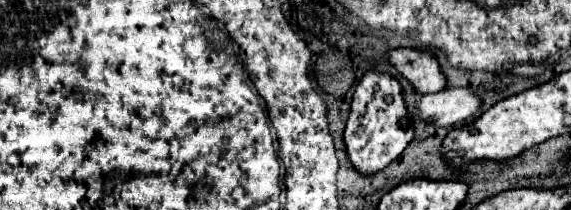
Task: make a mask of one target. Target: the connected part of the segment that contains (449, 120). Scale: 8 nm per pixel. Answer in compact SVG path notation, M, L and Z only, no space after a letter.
M449 88L435 94L421 96L417 102L419 116L435 126L451 128L471 116L481 106L481 98L471 88Z

